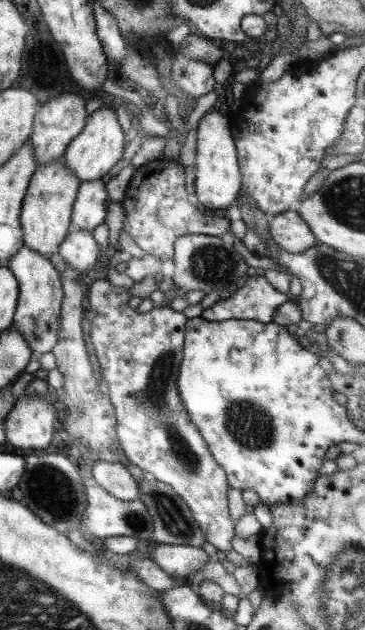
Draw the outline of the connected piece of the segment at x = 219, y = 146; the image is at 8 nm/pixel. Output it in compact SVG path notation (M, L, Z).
M214 110L207 111L197 123L193 201L198 201L209 214L214 209L226 210L239 195L241 173L230 122L233 122L230 117L224 117L218 110Z

